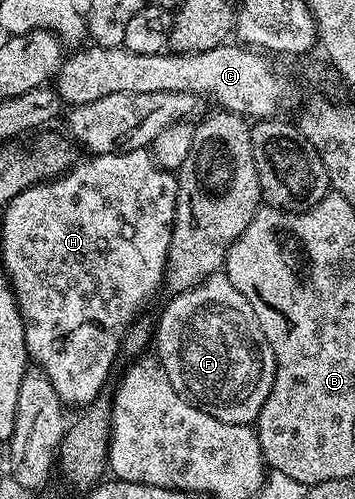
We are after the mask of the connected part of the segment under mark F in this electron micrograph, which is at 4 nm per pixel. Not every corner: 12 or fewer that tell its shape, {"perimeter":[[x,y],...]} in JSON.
{"perimeter":[[221,271],[168,299],[156,356],[223,423],[252,426],[277,364]]}

